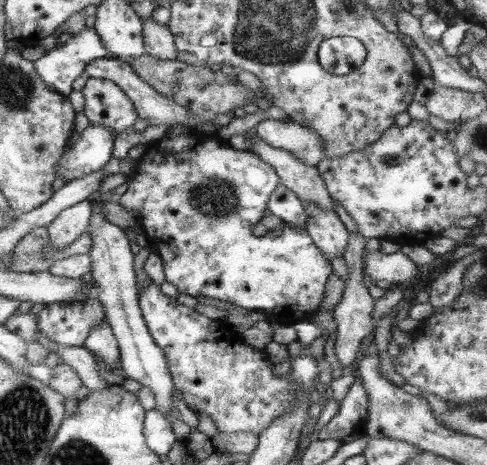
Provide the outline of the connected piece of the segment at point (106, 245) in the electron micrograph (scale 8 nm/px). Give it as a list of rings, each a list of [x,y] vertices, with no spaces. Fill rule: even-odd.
[[[90,199],[92,219],[90,219],[89,235],[91,236],[91,274],[94,289],[90,290],[90,298],[98,299],[104,306],[106,321],[112,328],[117,339],[121,368],[126,378],[135,379],[144,387],[148,387],[156,399],[156,411],[160,411],[168,421],[172,415],[170,409],[176,411],[177,404],[172,400],[174,384],[172,374],[168,370],[166,352],[156,345],[144,321],[140,306],[138,287],[136,286],[136,271],[134,270],[134,253],[130,250],[129,240],[124,230],[104,217],[100,199]]]

